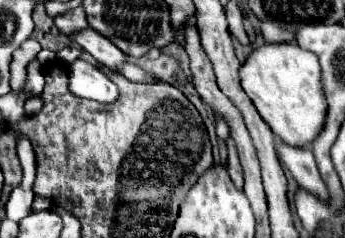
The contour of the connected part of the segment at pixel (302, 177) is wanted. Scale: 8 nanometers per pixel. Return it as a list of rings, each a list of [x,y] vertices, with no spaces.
[[[279,140],[275,142],[275,148],[279,152],[279,158],[285,162],[285,166],[289,168],[289,172],[293,174],[293,178],[297,180],[297,184],[307,190],[313,192],[313,196],[317,196],[323,202],[329,202],[329,190],[317,170],[315,158],[309,150],[305,148],[291,148],[285,144],[279,144]]]

